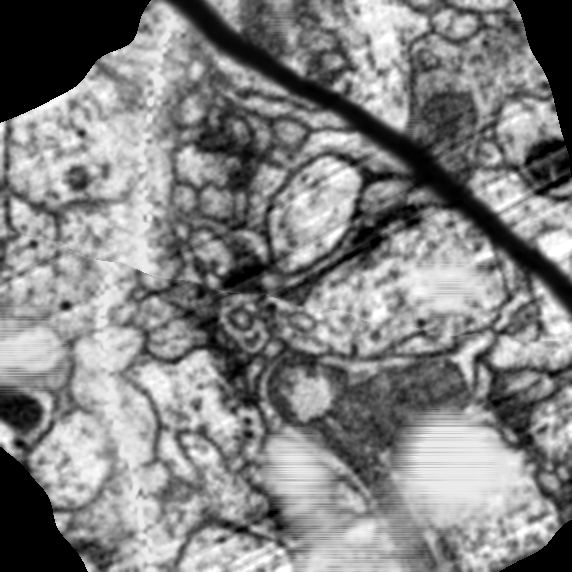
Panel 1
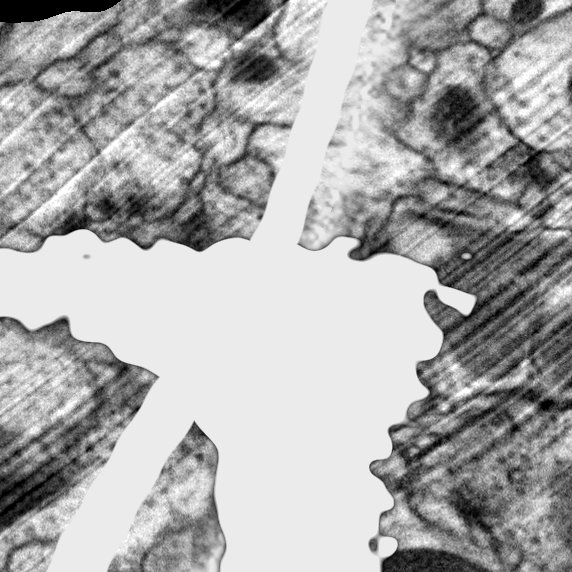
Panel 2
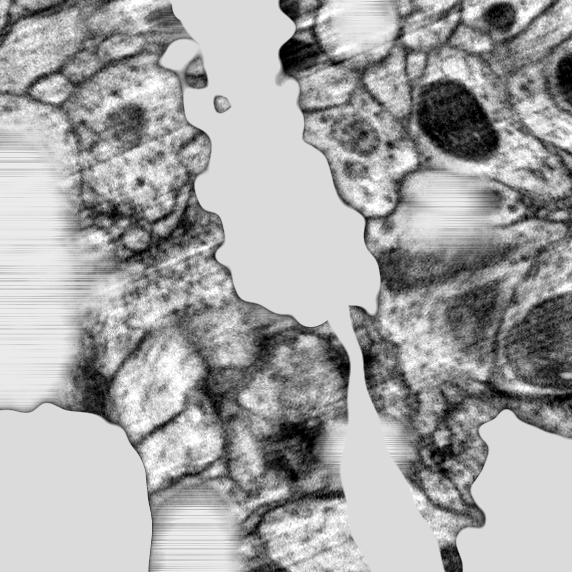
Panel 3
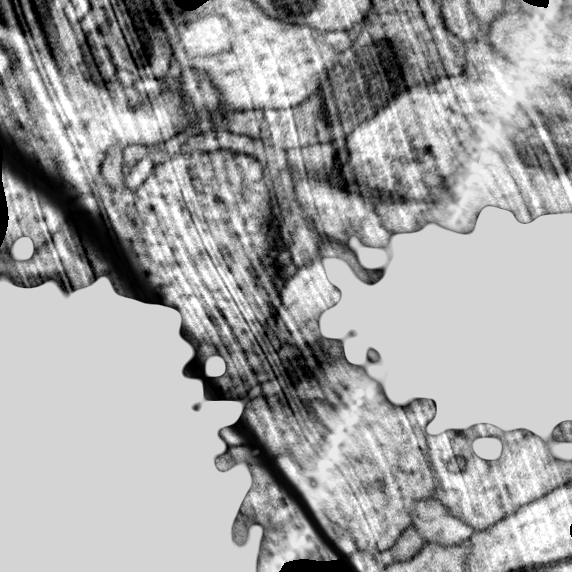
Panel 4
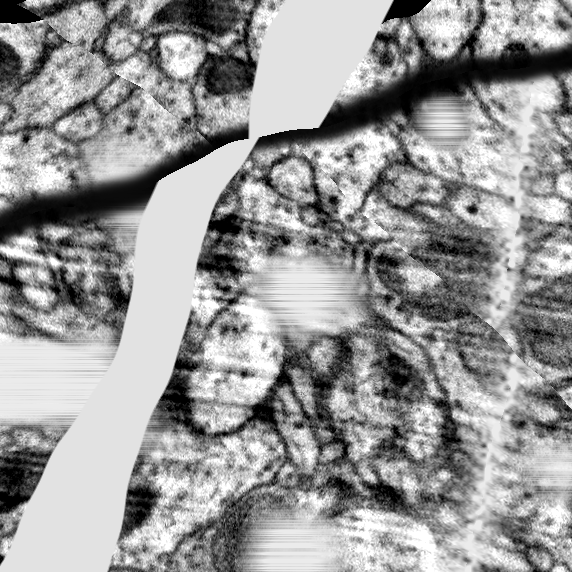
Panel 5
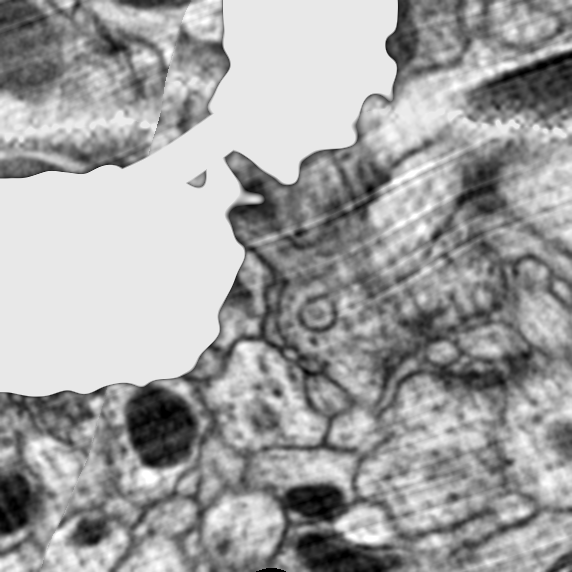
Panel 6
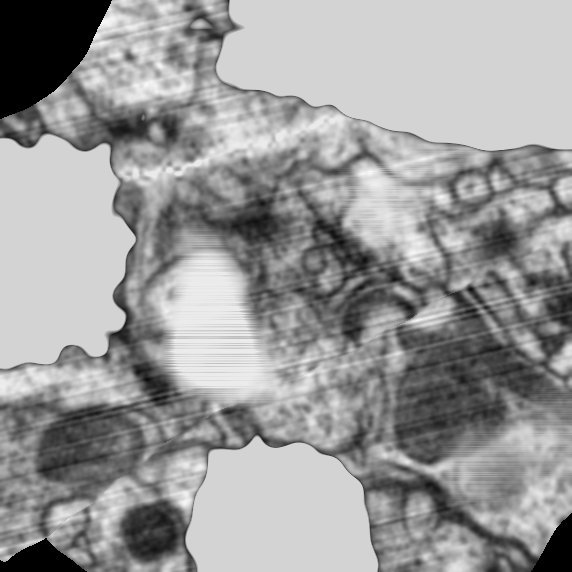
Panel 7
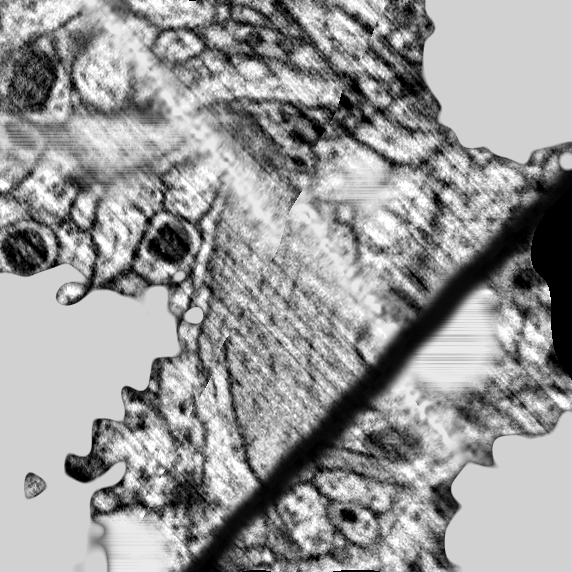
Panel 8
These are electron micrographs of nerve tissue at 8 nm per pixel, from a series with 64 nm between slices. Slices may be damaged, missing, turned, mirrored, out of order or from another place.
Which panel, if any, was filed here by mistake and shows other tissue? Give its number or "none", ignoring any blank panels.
8

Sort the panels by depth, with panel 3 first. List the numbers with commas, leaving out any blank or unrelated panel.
3, 6, 5, 2, 7, 1, 4

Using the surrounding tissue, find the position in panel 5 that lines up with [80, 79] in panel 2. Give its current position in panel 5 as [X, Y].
[100, 121]

